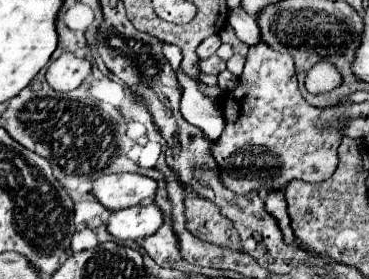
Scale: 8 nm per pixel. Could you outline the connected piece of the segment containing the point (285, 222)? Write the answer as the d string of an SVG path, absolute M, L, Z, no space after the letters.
M273 189L267 193L267 199L265 199L265 209L279 221L281 225L281 231L285 233L285 239L289 243L293 243L295 235L293 235L293 229L291 229L291 223L289 223L289 215L287 215L287 203L285 203L285 193L283 189Z

